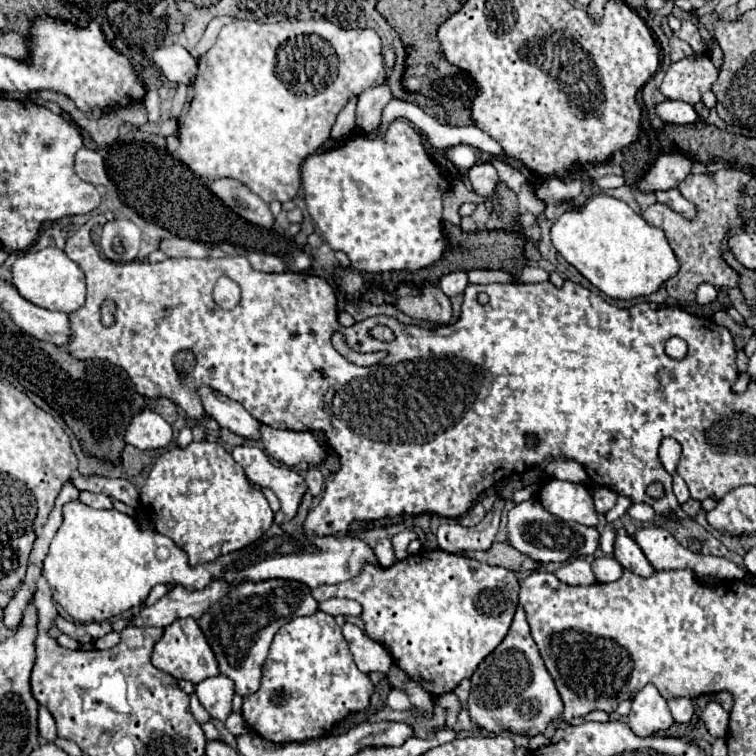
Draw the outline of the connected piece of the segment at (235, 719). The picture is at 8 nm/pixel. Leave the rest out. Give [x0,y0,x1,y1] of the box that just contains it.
[224,713,248,737]

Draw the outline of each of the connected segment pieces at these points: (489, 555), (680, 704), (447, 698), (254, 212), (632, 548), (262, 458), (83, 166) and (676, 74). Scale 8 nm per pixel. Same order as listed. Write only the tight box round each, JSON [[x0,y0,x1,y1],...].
[[460,541,540,571],[668,697,694,723],[435,692,462,729],[208,177,274,227],[614,529,654,577],[232,445,306,523],[76,147,108,185],[660,53,718,105]]

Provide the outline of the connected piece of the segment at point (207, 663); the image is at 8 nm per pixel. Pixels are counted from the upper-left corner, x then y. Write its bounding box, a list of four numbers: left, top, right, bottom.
[152,617,218,685]

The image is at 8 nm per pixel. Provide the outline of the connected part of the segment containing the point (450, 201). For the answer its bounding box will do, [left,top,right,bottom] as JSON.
[442,181,489,225]

